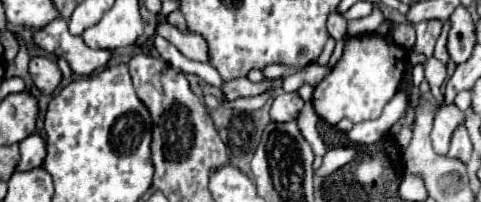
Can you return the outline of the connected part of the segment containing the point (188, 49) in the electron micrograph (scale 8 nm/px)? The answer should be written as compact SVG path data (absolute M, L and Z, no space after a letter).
M167 20L157 22L157 34L163 36L165 40L169 40L189 60L197 60L197 62L207 62L209 60L207 42L199 34L191 34L191 32L183 34L175 26L171 26Z

